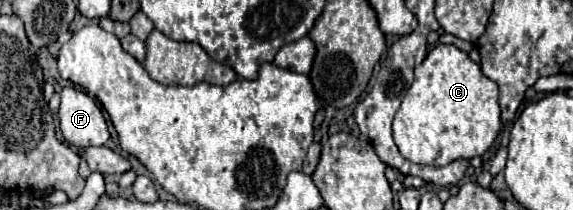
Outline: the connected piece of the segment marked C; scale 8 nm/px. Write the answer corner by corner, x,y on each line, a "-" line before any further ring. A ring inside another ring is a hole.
438,43
414,71
414,83
394,117
394,141
408,161
442,167
456,159
484,155
500,127
498,85
480,71
468,53

